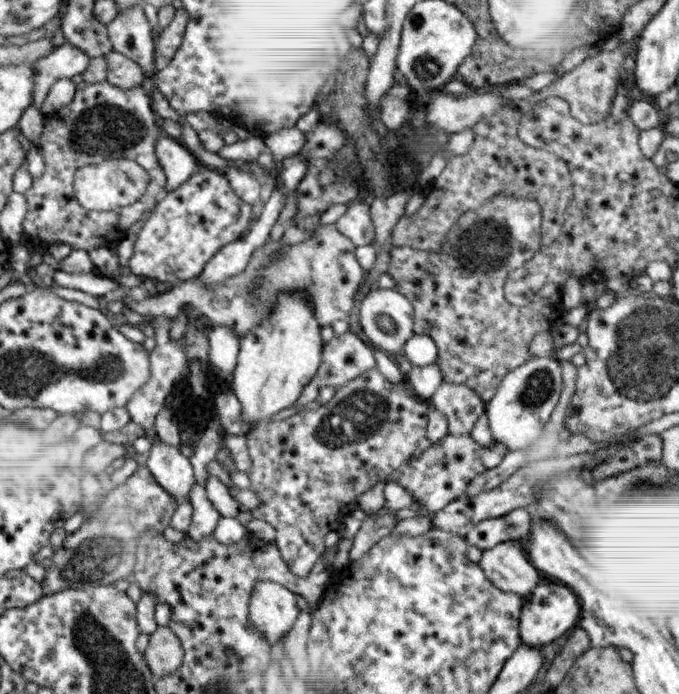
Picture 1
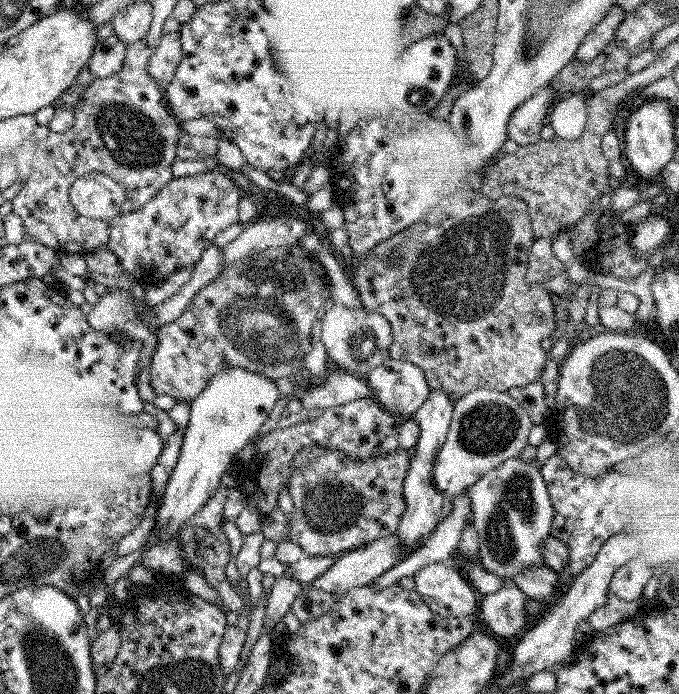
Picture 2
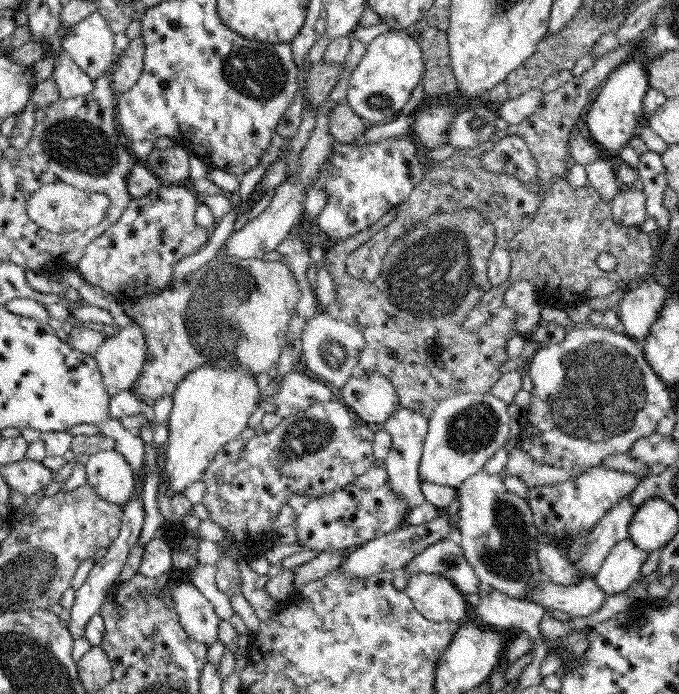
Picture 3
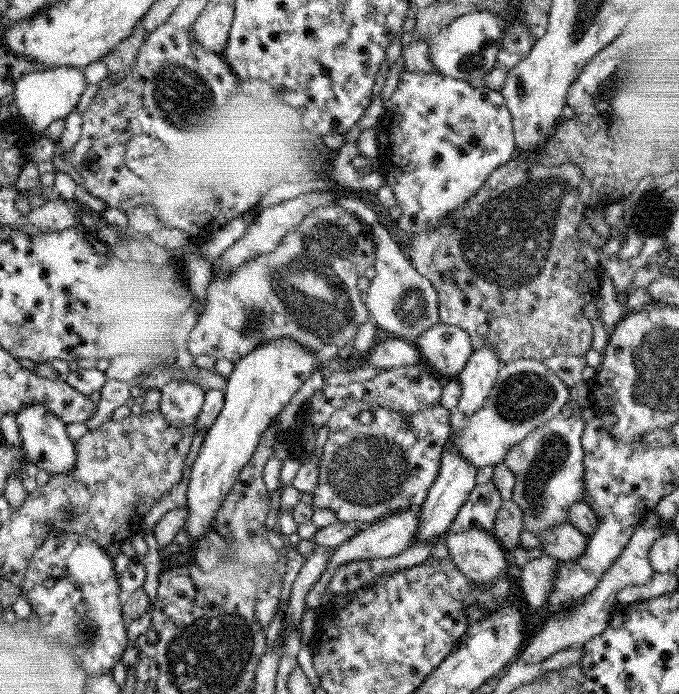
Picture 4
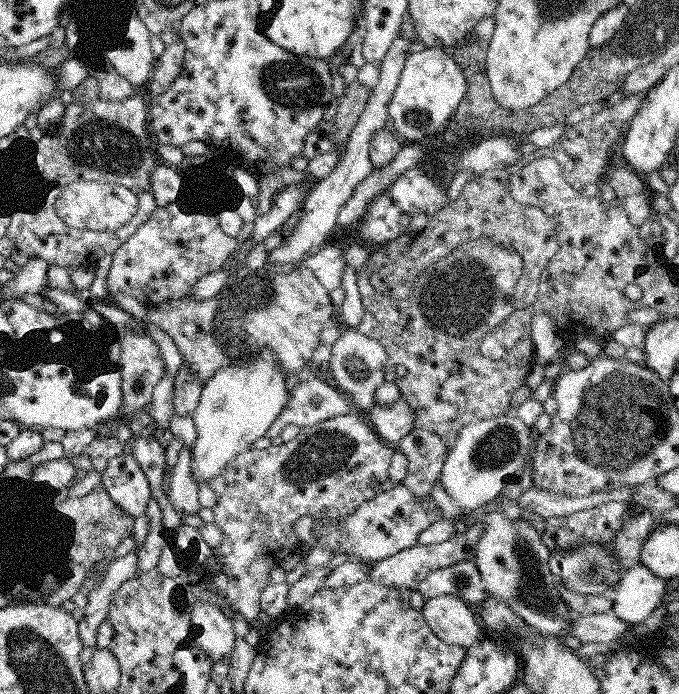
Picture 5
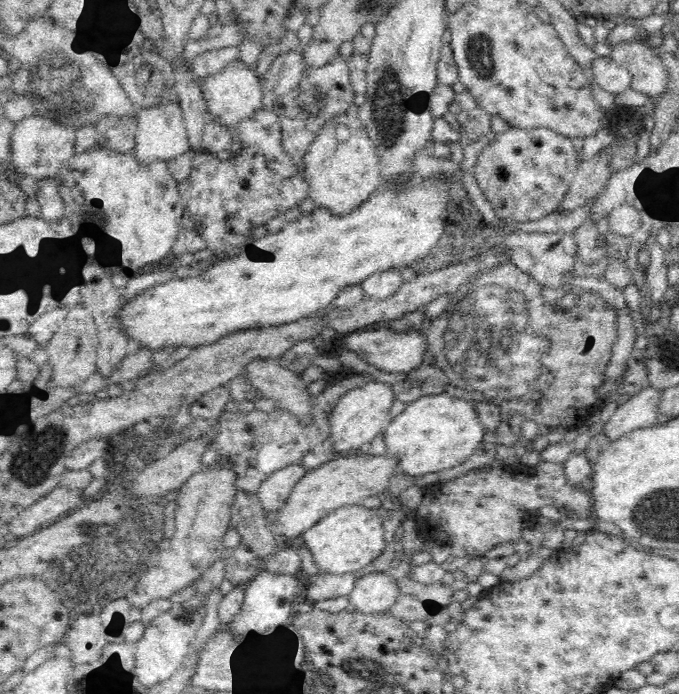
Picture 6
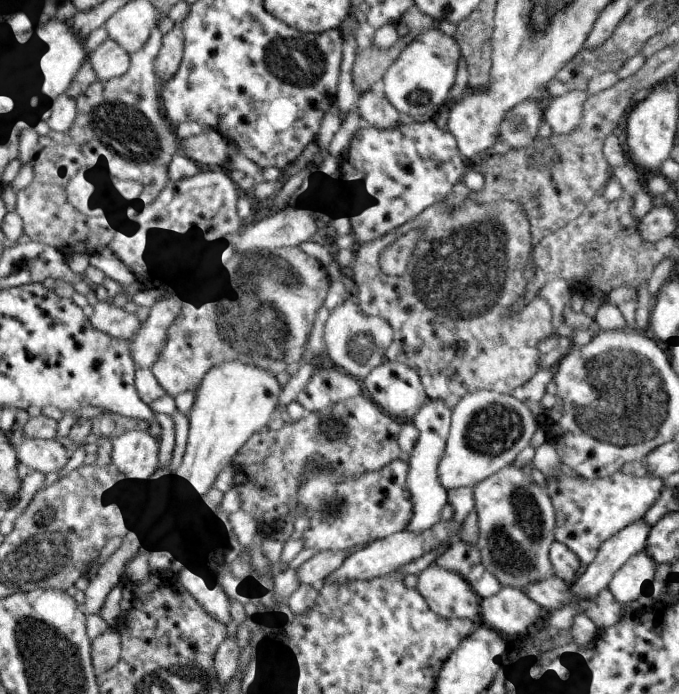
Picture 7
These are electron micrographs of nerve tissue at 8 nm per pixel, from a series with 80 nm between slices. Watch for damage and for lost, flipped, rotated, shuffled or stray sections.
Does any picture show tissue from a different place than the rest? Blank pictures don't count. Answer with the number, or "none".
6

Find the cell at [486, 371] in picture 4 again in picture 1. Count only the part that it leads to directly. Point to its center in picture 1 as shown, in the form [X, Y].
[463, 407]

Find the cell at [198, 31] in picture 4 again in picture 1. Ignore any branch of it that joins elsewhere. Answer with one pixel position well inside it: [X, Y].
[172, 38]

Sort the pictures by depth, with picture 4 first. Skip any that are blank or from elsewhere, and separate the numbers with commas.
4, 2, 7, 3, 5, 1

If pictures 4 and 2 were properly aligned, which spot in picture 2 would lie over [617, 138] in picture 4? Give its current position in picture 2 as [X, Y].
[567, 166]

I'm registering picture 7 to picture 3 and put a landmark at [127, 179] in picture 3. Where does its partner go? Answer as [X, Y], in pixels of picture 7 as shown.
[164, 164]

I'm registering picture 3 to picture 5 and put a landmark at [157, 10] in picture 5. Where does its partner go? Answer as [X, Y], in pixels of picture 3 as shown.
[115, 8]

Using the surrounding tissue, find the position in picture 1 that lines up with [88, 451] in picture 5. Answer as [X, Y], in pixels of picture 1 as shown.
[128, 431]

